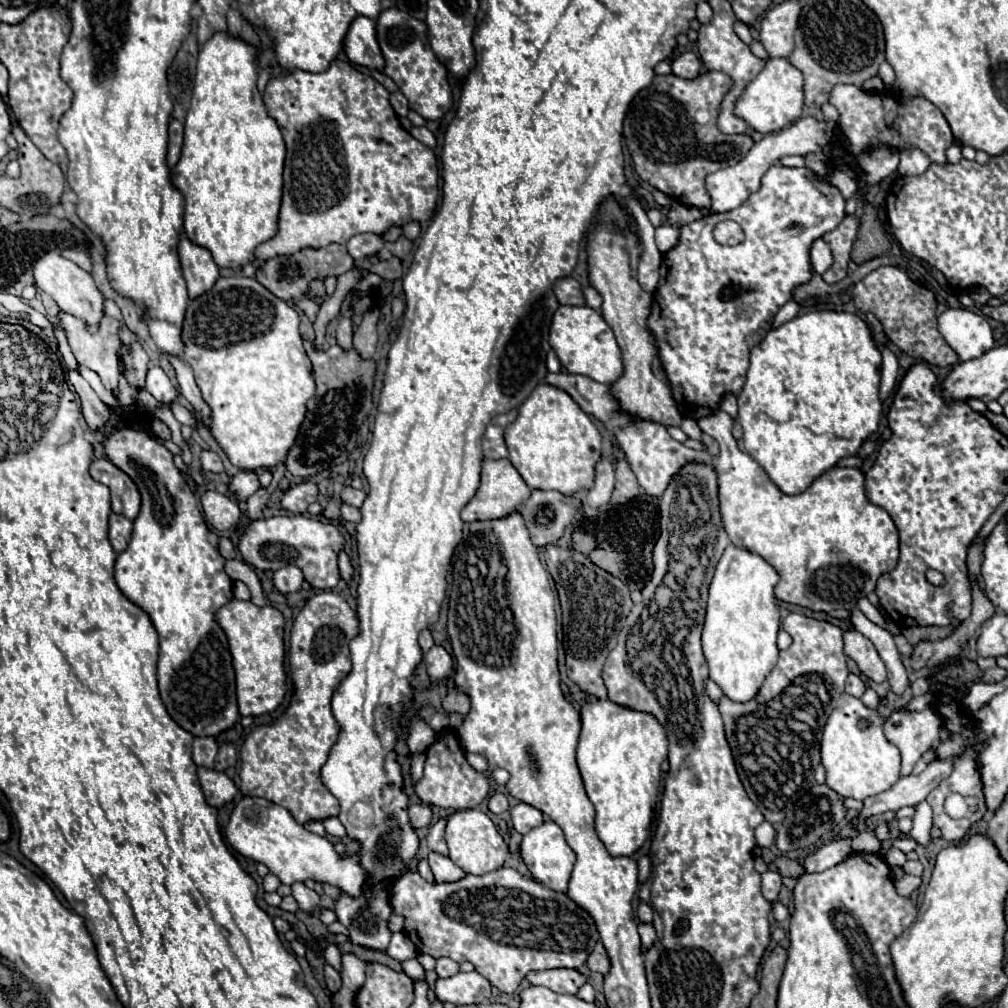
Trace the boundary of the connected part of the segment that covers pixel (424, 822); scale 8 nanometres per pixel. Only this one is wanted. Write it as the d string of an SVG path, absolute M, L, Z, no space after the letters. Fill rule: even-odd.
M415 803L415 805L409 807L409 817L411 817L413 827L421 829L421 827L427 827L433 821L433 809L431 809L431 805Z

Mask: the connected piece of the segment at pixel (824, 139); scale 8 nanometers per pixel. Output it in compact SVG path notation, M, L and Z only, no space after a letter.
M811 117L799 119L797 123L793 123L791 127L783 129L779 133L765 135L759 143L755 143L749 149L749 153L737 165L725 167L721 171L715 171L713 175L707 175L705 189L709 191L709 199L711 199L709 213L725 213L725 211L737 209L753 191L759 189L761 177L775 161L779 161L785 155L807 155L813 151L821 151L823 147L827 147L833 141L833 135L835 135L833 129L825 121L815 121Z

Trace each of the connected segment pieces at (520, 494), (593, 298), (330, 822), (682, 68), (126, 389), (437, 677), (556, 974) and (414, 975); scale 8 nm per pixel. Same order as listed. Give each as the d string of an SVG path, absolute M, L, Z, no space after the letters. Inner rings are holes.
M485 459L483 471L481 471L481 487L477 489L475 497L461 511L461 519L465 523L473 523L473 521L509 517L511 513L515 513L523 507L523 503L525 503L525 499L529 499L529 495L531 495L531 489L527 487L527 483L519 475L519 471L511 465L509 459L497 459L497 461Z
M585 287L583 289L583 295L585 295L585 305L599 311L601 309L601 295L593 289L593 287Z
M329 817L329 819L325 819L323 821L323 825L325 825L325 829L327 829L327 833L329 835L333 835L333 837L345 837L345 827L341 825L341 821L337 819L337 817Z
M685 51L685 53L679 53L673 61L671 61L671 69L673 69L673 75L677 77L683 77L683 79L695 79L701 71L701 61L695 53L691 51Z
M121 377L121 381L119 381L119 395L117 395L117 399L119 399L121 405L131 405L131 403L137 401L137 389L133 389L125 381L125 377Z
M435 645L429 653L425 653L425 667L433 683L447 681L453 673L453 657L445 651L445 647Z
M547 969L547 971L531 971L527 975L527 981L531 985L543 985L549 987L555 993L577 993L581 985L589 981L587 975L579 973L577 969Z
M417 959L405 961L405 963L403 963L403 971L405 971L405 975L409 975L413 981L419 981L419 979L425 977L425 969L419 965Z

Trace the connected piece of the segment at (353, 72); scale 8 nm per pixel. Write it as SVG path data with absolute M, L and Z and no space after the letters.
M333 61L323 73L295 69L267 83L263 103L283 133L287 157L279 233L257 247L255 255L259 261L273 255L293 255L305 247L347 243L357 233L385 235L391 227L403 227L409 221L429 223L439 195L435 153L401 127L389 105L389 91L371 75L365 77L345 61Z

